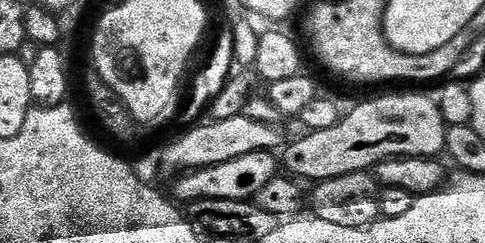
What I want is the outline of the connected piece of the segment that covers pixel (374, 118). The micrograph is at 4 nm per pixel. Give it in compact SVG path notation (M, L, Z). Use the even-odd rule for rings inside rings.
M384 94L381 98L372 98L353 110L349 109L343 120L334 124L334 128L310 130L301 133L301 138L293 142L291 139L283 151L282 162L289 175L300 180L309 178L312 184L319 184L328 178L346 176L359 170L371 171L394 155L437 157L447 147L447 127L435 97L430 98L426 94Z

